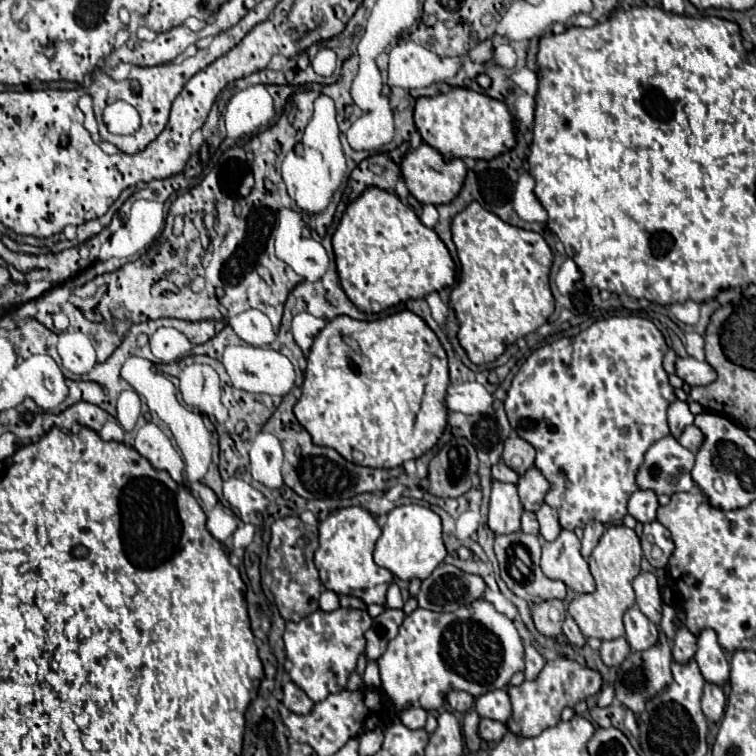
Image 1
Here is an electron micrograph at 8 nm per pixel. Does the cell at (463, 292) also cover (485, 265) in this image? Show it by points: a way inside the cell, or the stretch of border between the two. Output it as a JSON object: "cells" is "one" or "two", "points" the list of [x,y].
{"cells":"one","points":[[476,259]]}

